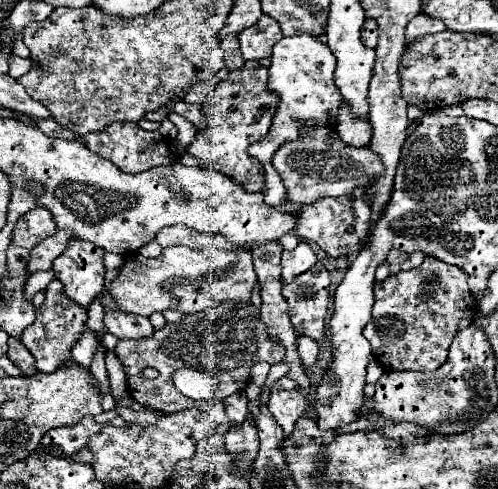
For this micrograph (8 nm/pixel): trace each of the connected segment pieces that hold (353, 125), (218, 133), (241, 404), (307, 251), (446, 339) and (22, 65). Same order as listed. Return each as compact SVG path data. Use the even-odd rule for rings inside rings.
M345 101L341 105L341 111L337 111L337 135L351 147L365 147L373 135L370 121L353 117Z
M245 61L243 69L231 71L225 81L221 81L205 99L203 111L209 125L197 131L187 153L203 163L203 167L229 175L249 193L261 191L265 181L261 175L261 165L247 155L247 147L265 137L271 127L273 113L277 111L277 95L269 93L263 83L263 65L259 61Z
M241 391L241 393L233 393L233 395L229 395L223 403L225 403L225 411L227 411L227 415L229 415L229 419L231 419L231 423L235 423L235 425L239 425L239 423L243 423L243 419L245 419L245 415L247 415L247 395Z
M299 243L293 251L283 251L281 265L283 265L283 281L293 281L297 275L309 271L317 263L313 249L307 243Z
M425 257L425 261L409 271L393 273L385 281L375 281L375 305L373 319L365 325L363 335L373 347L375 359L383 369L399 371L435 371L447 361L449 345L453 337L469 327L477 315L477 303L467 289L467 275L463 269L443 263L435 257Z
M13 55L11 59L9 59L9 75L11 77L21 77L21 75L25 75L29 69L31 69L31 59L23 59L23 57L17 57L17 55Z

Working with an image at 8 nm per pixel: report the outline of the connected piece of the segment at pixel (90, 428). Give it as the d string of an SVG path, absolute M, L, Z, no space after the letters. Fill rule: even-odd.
M85 417L73 427L57 427L43 435L41 445L57 445L65 453L77 453L91 435L97 435L104 425L97 423L93 417Z

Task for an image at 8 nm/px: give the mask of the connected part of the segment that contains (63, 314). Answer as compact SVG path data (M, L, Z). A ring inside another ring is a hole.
M53 279L47 285L43 305L37 309L35 323L29 325L29 329L25 329L25 333L21 335L21 341L25 341L25 347L35 357L37 371L41 371L41 373L53 373L63 363L73 361L71 359L71 349L77 343L77 339L81 337L81 333L85 331L85 323L87 323L87 309L81 309L75 301L69 301L65 297L63 283L59 279Z

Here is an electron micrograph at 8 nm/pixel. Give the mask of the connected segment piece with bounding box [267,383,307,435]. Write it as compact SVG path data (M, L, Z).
M273 383L267 407L273 413L273 417L277 419L277 423L283 427L285 435L289 435L295 427L295 421L305 411L307 401L305 401L305 397L301 397L301 393L287 391L279 383Z

